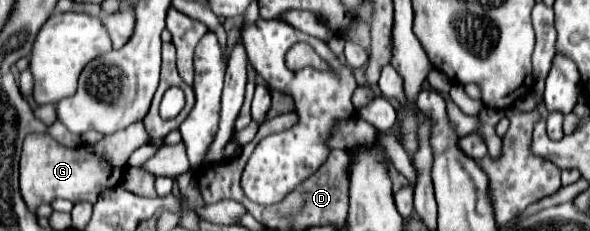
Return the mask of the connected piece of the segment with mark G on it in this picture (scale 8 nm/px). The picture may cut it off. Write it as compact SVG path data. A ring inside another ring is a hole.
M133 123L127 129L103 137L95 145L79 145L65 147L59 145L53 137L45 135L27 135L21 153L21 195L31 211L35 211L41 203L51 203L53 199L69 199L71 203L89 201L95 203L101 191L109 187L117 187L121 183L123 171L127 169L127 161L135 149L151 143L143 123Z

